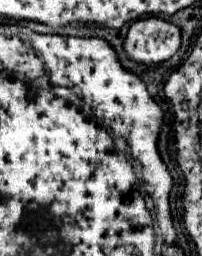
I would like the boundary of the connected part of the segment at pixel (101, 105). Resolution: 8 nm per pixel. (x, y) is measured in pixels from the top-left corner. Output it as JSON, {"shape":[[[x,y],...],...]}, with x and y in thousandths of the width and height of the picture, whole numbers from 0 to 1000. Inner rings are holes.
{"shape":[[[149,125],[139,141],[168,195],[188,195],[228,242],[248,313],[277,305],[277,328],[307,328],[416,383],[455,422],[465,453],[515,469],[554,500],[574,531],[634,539],[644,613],[663,629],[663,656],[693,707],[713,703],[713,742],[743,750],[762,789],[762,836],[812,938],[871,938],[851,836],[842,836],[842,742],[851,742],[851,688],[782,602],[782,531],[812,484],[812,438],[743,375],[723,320],[634,281],[594,234],[574,195],[505,148],[416,148],[416,141],[297,141],[297,133],[178,133]],[[762,484],[762,492],[752,492]]]}

